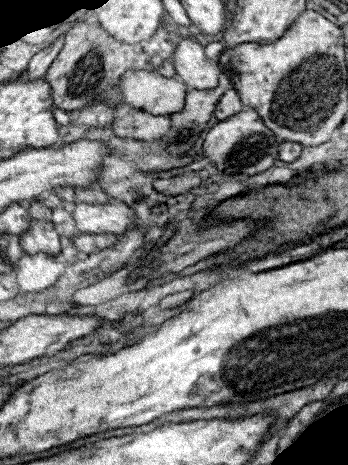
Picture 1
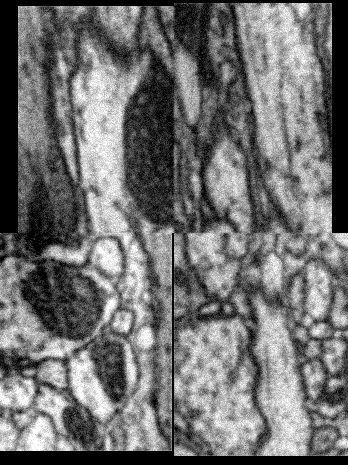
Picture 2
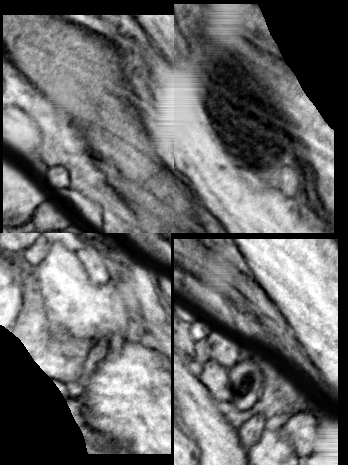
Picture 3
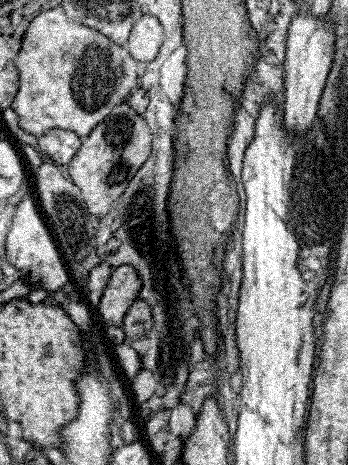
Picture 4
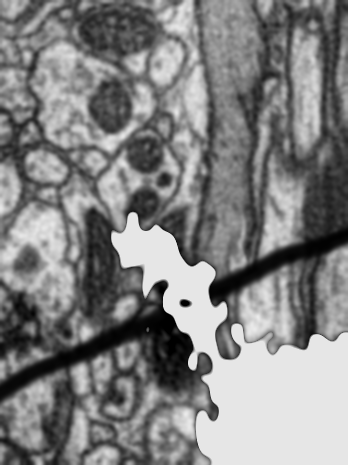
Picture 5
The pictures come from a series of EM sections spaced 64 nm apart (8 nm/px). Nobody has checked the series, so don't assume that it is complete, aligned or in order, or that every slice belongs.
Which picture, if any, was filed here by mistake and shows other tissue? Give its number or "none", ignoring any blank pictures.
none

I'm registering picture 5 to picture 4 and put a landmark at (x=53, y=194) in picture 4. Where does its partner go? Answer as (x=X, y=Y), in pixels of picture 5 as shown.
(x=81, y=205)

